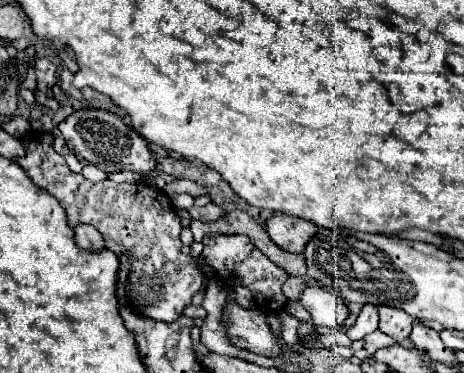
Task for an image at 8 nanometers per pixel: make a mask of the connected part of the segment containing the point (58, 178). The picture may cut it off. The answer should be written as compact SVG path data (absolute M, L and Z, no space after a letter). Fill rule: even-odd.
M30 131L22 137L22 145L26 155L18 159L18 165L38 187L46 189L60 201L68 215L68 225L94 225L104 235L110 251L116 255L124 253L132 259L128 297L136 311L156 321L176 321L182 315L182 309L190 305L192 297L200 291L204 277L194 257L180 251L182 225L168 195L146 183L114 183L110 179L92 183L84 179L84 175L72 173L64 157L54 151L50 133ZM150 283L154 283L154 287L148 287Z

